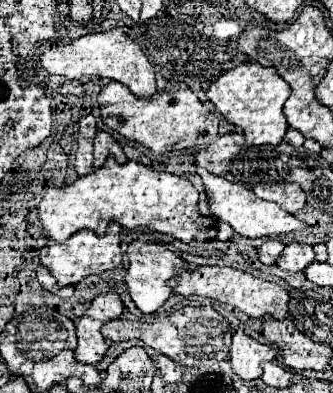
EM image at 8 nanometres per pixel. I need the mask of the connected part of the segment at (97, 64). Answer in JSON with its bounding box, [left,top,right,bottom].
[42,28,156,100]

